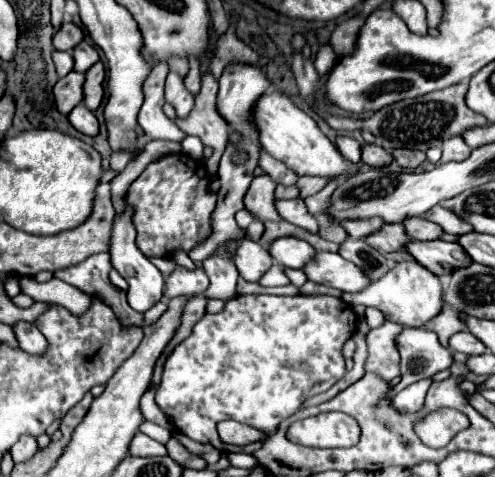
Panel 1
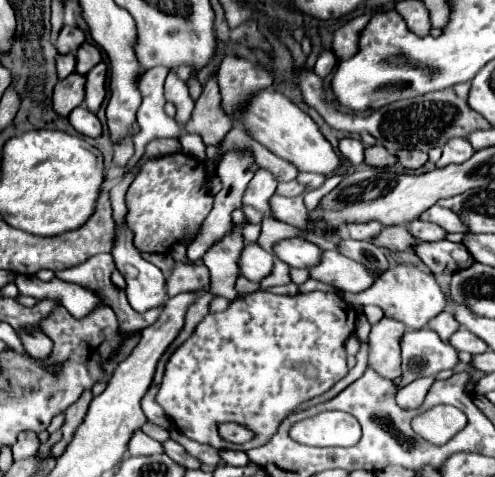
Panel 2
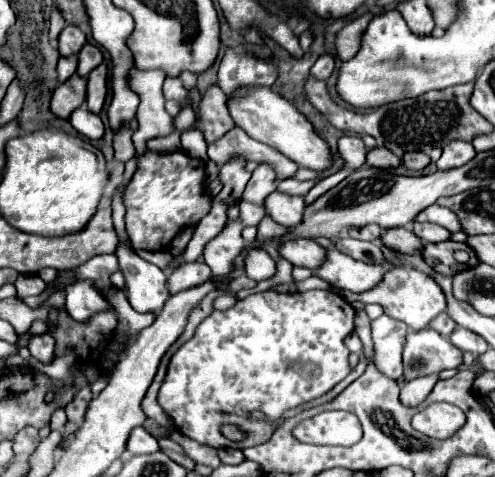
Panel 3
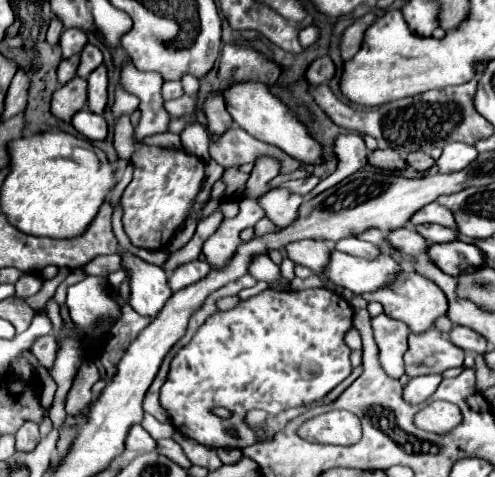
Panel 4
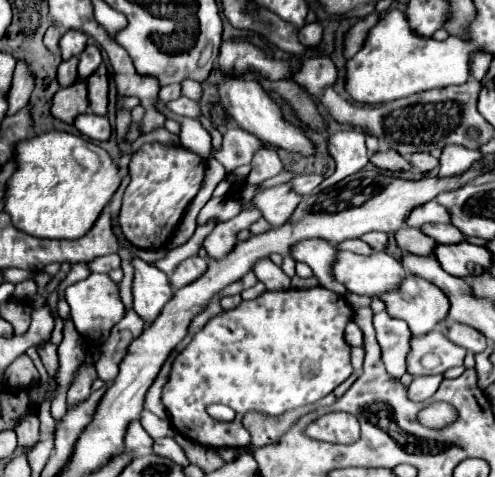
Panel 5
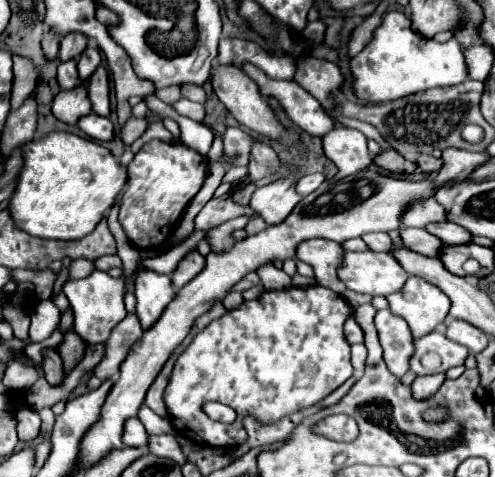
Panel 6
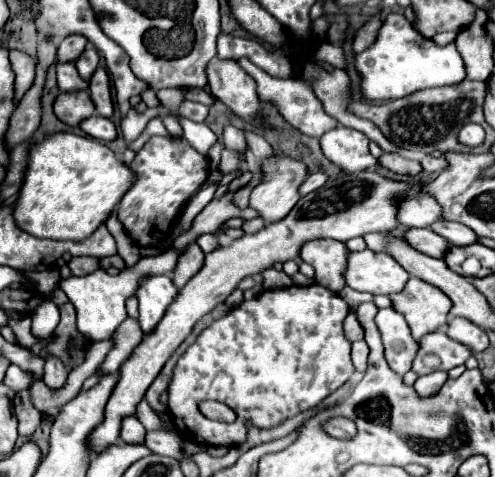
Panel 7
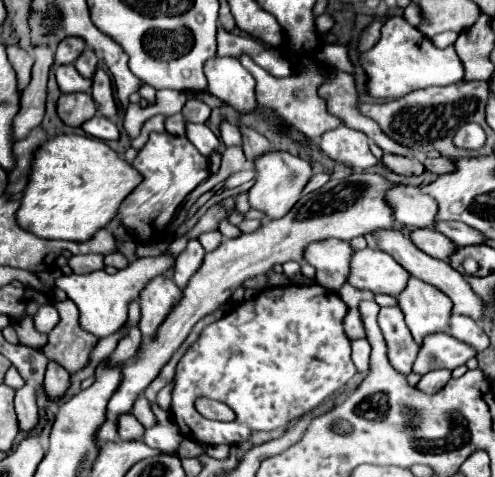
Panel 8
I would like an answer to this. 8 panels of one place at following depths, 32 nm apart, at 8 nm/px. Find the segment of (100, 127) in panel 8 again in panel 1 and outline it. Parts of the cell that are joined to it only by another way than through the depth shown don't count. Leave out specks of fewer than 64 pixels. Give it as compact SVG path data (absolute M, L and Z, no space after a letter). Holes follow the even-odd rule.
M78 104L78 106L68 114L68 120L70 120L70 124L72 124L78 132L82 132L82 134L86 134L86 136L96 136L96 134L100 132L100 124L98 124L96 116L94 116L84 104Z

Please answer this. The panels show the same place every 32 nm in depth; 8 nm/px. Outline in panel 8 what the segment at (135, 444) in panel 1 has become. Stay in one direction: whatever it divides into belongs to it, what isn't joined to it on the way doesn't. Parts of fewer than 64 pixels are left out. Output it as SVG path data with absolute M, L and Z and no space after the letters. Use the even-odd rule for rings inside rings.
M128 412L128 414L120 414L118 418L118 436L122 440L138 440L144 434L144 426Z

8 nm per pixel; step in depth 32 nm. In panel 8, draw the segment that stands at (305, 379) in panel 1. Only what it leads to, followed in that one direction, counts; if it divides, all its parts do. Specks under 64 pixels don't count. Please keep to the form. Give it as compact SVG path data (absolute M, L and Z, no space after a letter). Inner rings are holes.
M318 284L308 286L270 286L254 298L238 304L228 316L212 322L198 340L186 350L176 368L176 386L172 392L172 414L182 436L204 446L210 444L240 444L252 432L286 428L292 420L316 408L320 402L340 392L358 372L350 358L350 340L344 334L342 320L348 306L336 292L328 292ZM198 396L208 396L228 404L236 418L232 422L206 420L194 408Z

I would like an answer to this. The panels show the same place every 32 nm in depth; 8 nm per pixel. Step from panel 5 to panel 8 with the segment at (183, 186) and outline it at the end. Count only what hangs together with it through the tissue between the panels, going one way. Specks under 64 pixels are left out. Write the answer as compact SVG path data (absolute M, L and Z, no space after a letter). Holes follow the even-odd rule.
M152 132L132 166L144 176L144 180L124 200L124 206L120 208L120 220L128 230L134 232L138 242L150 242L162 236L182 200L210 176L208 158L202 156L188 138L174 136L170 132Z

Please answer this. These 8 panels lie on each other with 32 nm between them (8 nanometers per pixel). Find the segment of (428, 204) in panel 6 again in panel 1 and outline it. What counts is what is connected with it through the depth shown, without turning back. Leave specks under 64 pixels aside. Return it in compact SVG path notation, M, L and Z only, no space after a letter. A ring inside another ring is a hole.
M442 206L430 208L430 210L424 214L424 218L436 222L438 226L442 226L444 232L450 232L450 234L468 234L468 232L472 232L472 226L470 226L470 224L466 224L466 222L460 220L452 210L446 210L446 208L442 208Z

